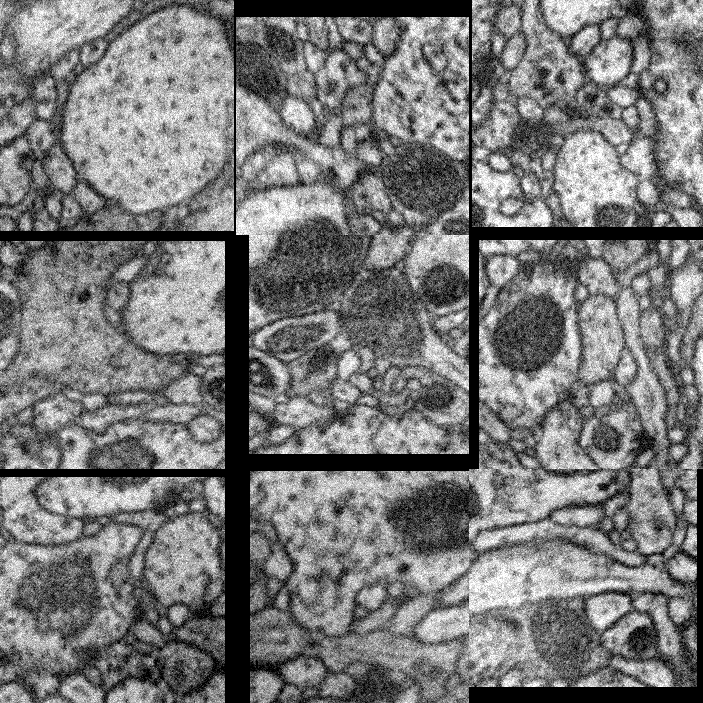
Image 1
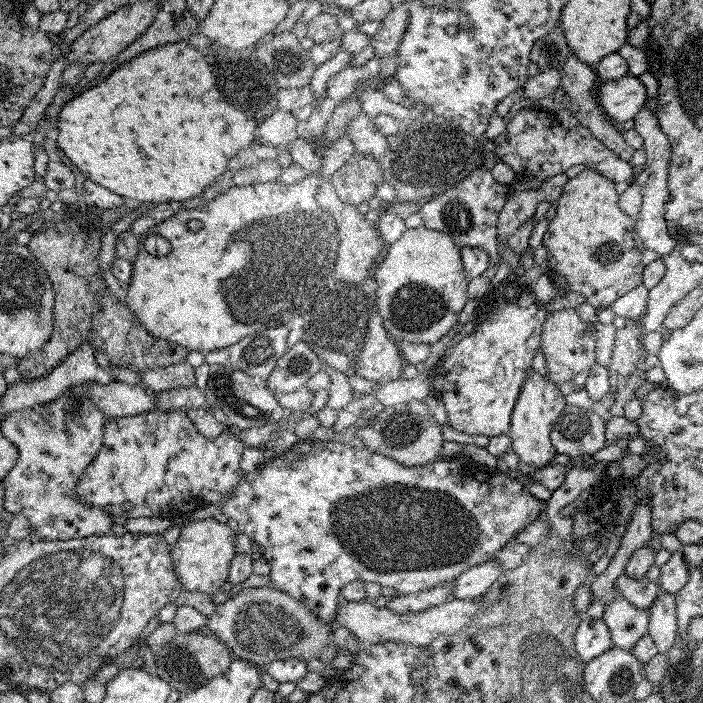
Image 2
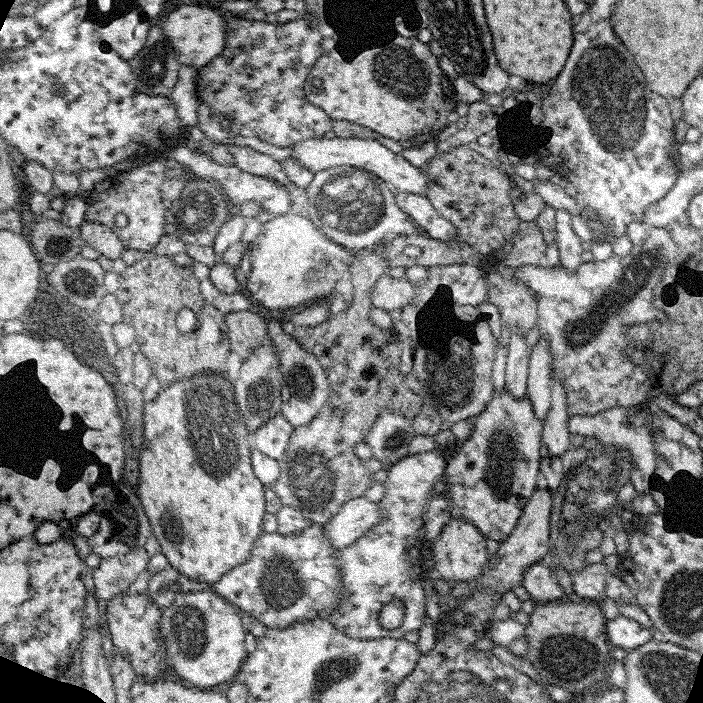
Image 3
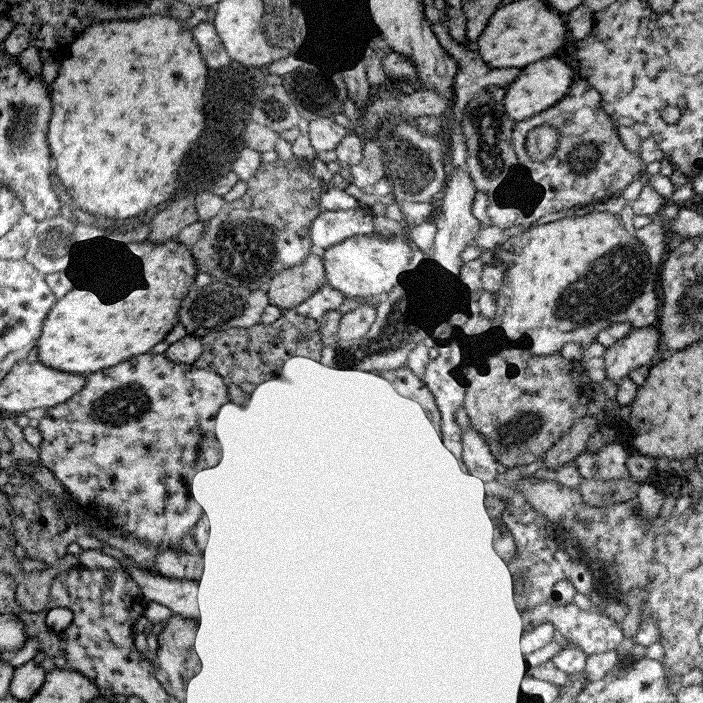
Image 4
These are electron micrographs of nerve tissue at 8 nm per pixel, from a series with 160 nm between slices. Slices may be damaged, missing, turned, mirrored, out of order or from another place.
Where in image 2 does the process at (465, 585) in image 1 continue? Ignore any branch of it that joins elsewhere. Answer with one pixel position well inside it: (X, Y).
(473, 584)

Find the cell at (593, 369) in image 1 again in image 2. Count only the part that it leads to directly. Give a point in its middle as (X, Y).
(568, 345)

